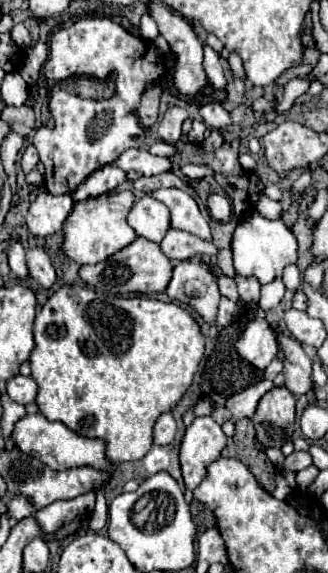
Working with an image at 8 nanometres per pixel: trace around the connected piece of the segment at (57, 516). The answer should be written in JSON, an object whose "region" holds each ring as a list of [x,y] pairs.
{"region":[[[85,493],[85,495],[75,497],[75,499],[51,503],[47,507],[39,509],[35,513],[35,519],[37,519],[37,525],[41,527],[43,533],[55,533],[61,525],[73,521],[77,515],[81,515],[89,507],[95,507],[95,495],[93,493]]]}

